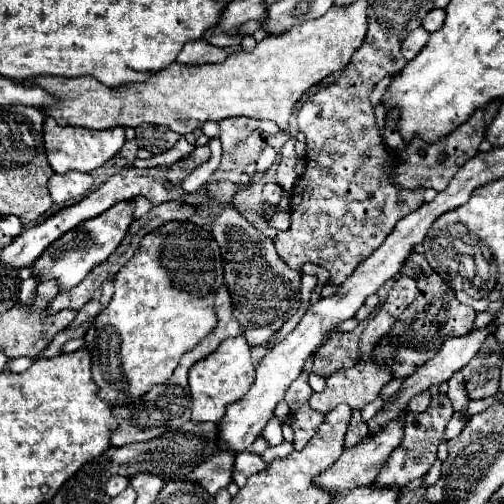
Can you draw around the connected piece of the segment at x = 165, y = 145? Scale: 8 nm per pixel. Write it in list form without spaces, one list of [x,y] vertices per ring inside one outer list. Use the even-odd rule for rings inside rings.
[[[141,124],[135,128],[135,140],[139,148],[145,148],[153,154],[161,154],[169,150],[181,136],[175,134],[171,128],[165,126],[153,126],[153,124]]]

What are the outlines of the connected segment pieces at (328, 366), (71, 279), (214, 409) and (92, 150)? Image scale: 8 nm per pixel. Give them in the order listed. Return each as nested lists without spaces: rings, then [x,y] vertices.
[[[361,322],[351,332],[337,332],[323,342],[323,346],[313,356],[313,374],[319,374],[323,378],[335,374],[341,368],[351,368],[357,364],[357,352],[359,352],[359,336],[365,328],[365,322]]]
[[[119,202],[119,206],[113,206],[111,210],[107,210],[107,214],[99,214],[79,224],[77,228],[69,230],[35,260],[33,268],[37,276],[41,280],[59,280],[61,290],[77,286],[97,264],[105,262],[115,252],[115,248],[123,240],[123,234],[127,234],[133,216],[135,216],[135,202]]]
[[[243,336],[227,338],[219,344],[215,352],[195,362],[189,370],[189,388],[193,400],[193,422],[221,422],[225,416],[225,408],[237,400],[241,400],[249,386],[255,382],[255,366],[249,358],[249,344]]]
[[[45,118],[43,124],[43,146],[47,154],[47,162],[57,174],[65,174],[69,170],[91,172],[103,166],[109,158],[113,158],[121,146],[125,144],[125,130],[123,128],[109,128],[109,130],[89,130],[89,128],[73,128],[73,126],[59,126],[53,118]]]

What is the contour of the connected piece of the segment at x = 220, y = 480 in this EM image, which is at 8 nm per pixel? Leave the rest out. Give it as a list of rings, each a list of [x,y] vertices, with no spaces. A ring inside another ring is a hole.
[[[221,452],[215,454],[207,460],[203,460],[199,466],[195,466],[195,470],[191,470],[191,474],[185,474],[183,480],[187,482],[197,482],[199,486],[203,486],[211,496],[215,496],[221,488],[227,488],[227,484],[231,482],[231,470],[233,470],[233,454],[229,452]]]

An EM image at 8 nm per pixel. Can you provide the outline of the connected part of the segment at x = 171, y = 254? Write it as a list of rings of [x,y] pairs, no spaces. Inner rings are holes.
[[[167,222],[163,224],[155,234],[147,234],[141,242],[141,248],[139,252],[115,274],[115,294],[113,294],[113,300],[109,302],[109,306],[105,308],[105,312],[97,318],[97,322],[87,330],[85,334],[85,348],[91,352],[91,358],[93,358],[93,380],[95,384],[99,386],[99,398],[105,400],[107,404],[111,406],[125,406],[125,404],[131,404],[135,402],[137,398],[141,398],[145,392],[149,392],[155,384],[163,384],[171,378],[173,370],[177,368],[181,356],[195,348],[215,326],[217,326],[217,316],[215,316],[215,294],[219,290],[219,286],[223,284],[223,264],[221,264],[221,252],[219,252],[219,246],[217,242],[213,240],[211,232],[201,228],[201,226],[195,226],[193,222]]]

